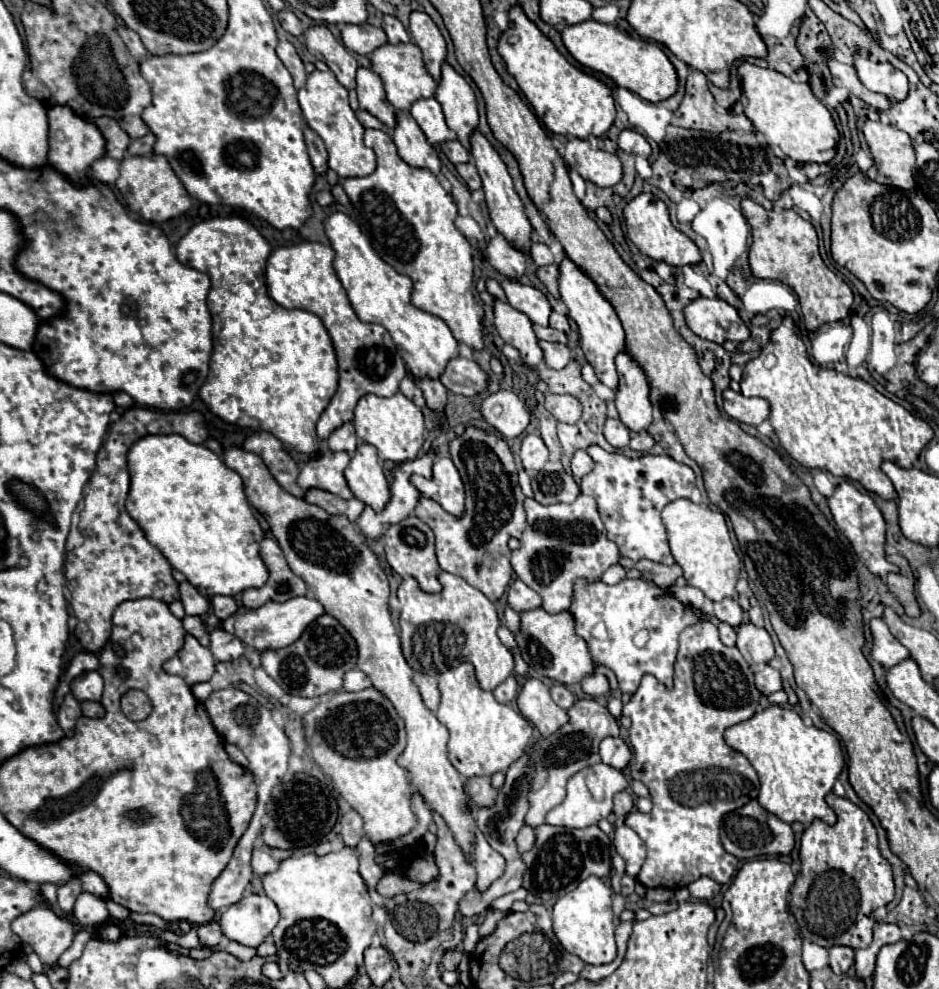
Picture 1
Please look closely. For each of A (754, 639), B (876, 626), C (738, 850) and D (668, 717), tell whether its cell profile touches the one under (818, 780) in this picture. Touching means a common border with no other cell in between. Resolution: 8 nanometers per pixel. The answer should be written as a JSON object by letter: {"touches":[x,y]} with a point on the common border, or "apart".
{"A":"apart","B":"apart","C":{"touches":[772,813]},"D":{"touches":[741,753]}}

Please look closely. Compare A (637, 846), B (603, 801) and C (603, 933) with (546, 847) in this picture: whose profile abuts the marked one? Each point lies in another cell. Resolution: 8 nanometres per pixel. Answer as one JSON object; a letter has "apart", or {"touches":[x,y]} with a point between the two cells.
{"A":{"touches":[611,843]},"B":{"touches":[570,827]},"C":{"touches":[578,885]}}

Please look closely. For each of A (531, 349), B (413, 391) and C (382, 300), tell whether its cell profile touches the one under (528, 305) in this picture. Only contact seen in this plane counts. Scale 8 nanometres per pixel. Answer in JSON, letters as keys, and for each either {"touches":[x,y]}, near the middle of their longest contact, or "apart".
{"A":{"touches":[520,311]},"B":"apart","C":"apart"}

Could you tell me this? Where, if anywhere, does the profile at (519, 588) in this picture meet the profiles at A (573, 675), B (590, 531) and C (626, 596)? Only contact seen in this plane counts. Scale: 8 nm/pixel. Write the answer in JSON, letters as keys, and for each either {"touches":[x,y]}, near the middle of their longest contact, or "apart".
{"A":{"touches":[530,609]},"B":{"touches":[531,589]},"C":"apart"}

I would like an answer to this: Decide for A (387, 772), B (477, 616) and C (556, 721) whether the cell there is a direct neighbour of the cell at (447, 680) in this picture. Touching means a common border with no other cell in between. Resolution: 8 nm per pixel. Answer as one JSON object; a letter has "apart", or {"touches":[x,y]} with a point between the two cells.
{"A":"apart","B":{"touches":[474,672]},"C":{"touches":[529,721]}}

